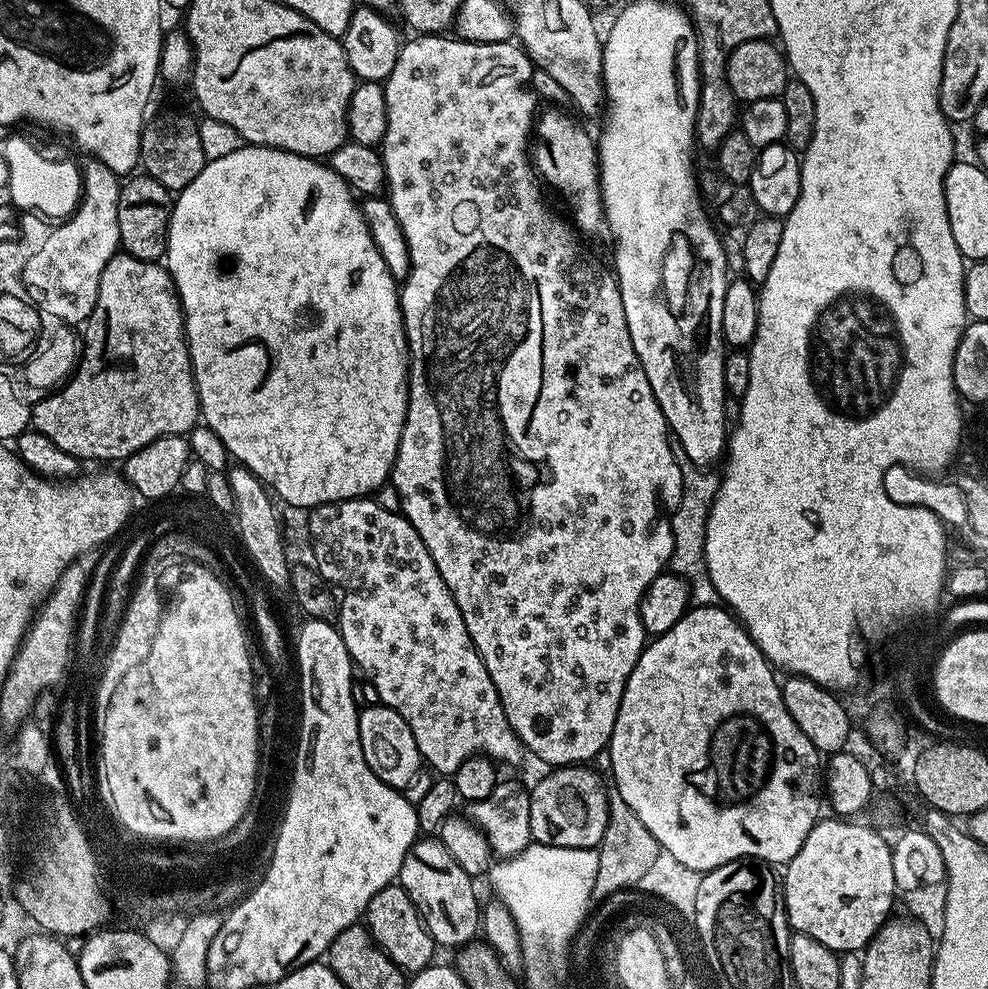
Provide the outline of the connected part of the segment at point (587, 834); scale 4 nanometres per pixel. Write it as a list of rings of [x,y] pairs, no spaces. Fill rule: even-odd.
[[[583,763],[556,766],[549,776],[544,776],[530,788],[530,830],[531,839],[538,844],[549,844],[559,848],[596,848],[603,838],[608,820],[606,780]]]

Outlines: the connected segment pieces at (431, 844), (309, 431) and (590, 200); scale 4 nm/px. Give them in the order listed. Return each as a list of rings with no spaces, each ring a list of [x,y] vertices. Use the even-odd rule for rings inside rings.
[[[417,839],[400,866],[398,883],[419,908],[420,915],[423,916],[424,927],[427,928],[429,935],[437,945],[445,944],[449,950],[452,950],[459,945],[469,943],[477,935],[478,904],[476,908],[476,888],[472,885],[475,884],[473,877],[468,876],[466,870],[455,861],[454,855],[446,848],[441,839]]]
[[[240,146],[233,152],[228,152],[225,156],[220,156],[217,160],[209,159],[204,168],[175,197],[172,206],[172,221],[168,227],[168,250],[166,253],[166,267],[172,280],[176,283],[176,292],[180,295],[180,307],[184,309],[184,335],[188,337],[188,353],[192,356],[192,373],[196,379],[196,393],[200,395],[200,415],[203,423],[222,438],[222,442],[228,450],[228,455],[233,461],[244,465],[275,495],[280,495],[288,504],[293,504],[296,508],[311,510],[319,508],[322,504],[339,504],[341,500],[358,500],[371,497],[380,491],[384,485],[389,483],[392,475],[392,468],[396,464],[398,446],[402,438],[406,414],[408,413],[408,383],[410,381],[410,349],[408,346],[408,335],[404,332],[404,311],[400,309],[400,288],[398,281],[390,274],[386,268],[386,262],[382,254],[378,252],[378,246],[372,237],[370,226],[364,217],[364,209],[358,203],[353,189],[349,188],[348,183],[336,173],[327,163],[311,156],[299,156],[293,152],[287,152],[281,148],[266,148],[263,146]]]
[[[541,111],[538,116],[538,136],[539,132],[540,140],[544,143],[544,149],[536,157],[539,171],[546,180],[548,175],[549,182],[568,199],[568,204],[576,215],[575,223],[581,229],[592,228],[596,223],[599,225],[602,220],[602,205],[598,185],[598,150],[593,137],[591,140],[587,130],[574,117],[567,116],[564,112]]]

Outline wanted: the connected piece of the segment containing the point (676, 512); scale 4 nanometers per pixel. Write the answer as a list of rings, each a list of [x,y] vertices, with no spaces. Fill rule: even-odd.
[[[673,443],[672,453],[682,472],[684,489],[680,495],[680,501],[676,503],[675,508],[671,509],[670,512],[672,537],[674,538],[670,568],[675,575],[684,577],[685,581],[690,585],[691,599],[697,605],[712,606],[717,603],[718,597],[712,585],[712,579],[704,570],[702,559],[704,555],[704,526],[708,520],[708,510],[714,492],[710,484],[708,488],[708,480],[704,477],[705,469],[701,465],[695,464],[689,458],[688,452],[682,450],[680,444]]]

